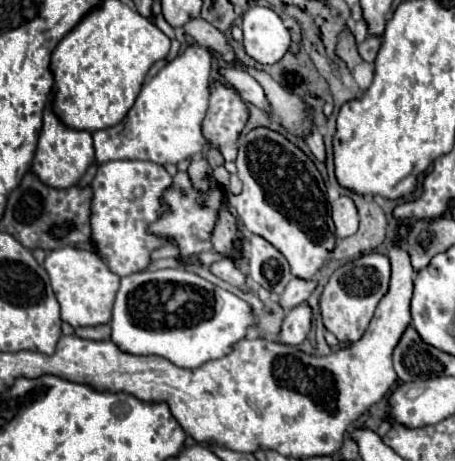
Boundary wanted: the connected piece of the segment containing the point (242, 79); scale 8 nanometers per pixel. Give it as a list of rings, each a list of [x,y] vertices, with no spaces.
[[[221,68],[221,74],[239,92],[239,96],[245,102],[255,104],[263,112],[269,112],[269,100],[265,98],[265,90],[261,90],[261,84],[251,74],[241,72],[241,70],[233,70],[233,68]]]

